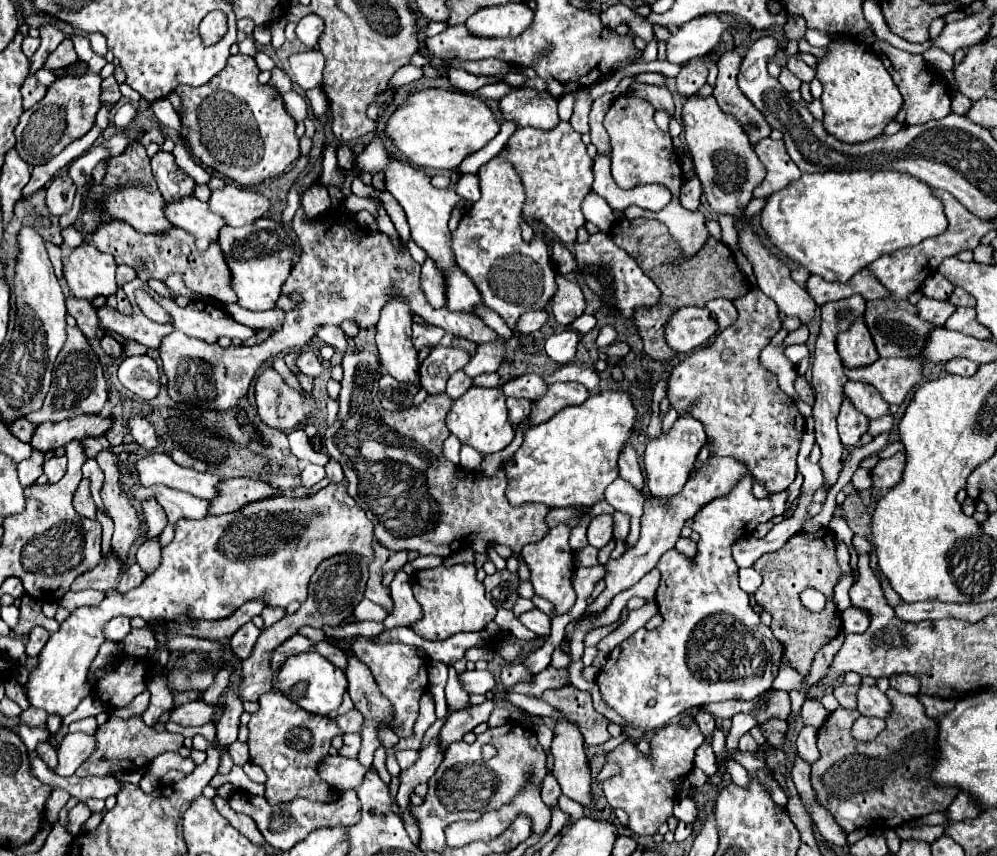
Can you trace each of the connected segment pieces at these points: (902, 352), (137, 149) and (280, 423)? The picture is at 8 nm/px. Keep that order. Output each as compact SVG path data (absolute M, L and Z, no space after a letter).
M872 300L866 304L864 314L866 326L874 338L876 350L880 356L904 356L904 358L916 358L924 346L924 340L932 328L932 324L924 324L916 316L916 308L910 302L892 302L892 300Z
M136 140L132 142L120 156L114 156L108 162L108 172L104 176L102 188L90 188L86 200L86 214L84 214L84 230L92 234L98 222L108 218L128 220L140 232L166 232L170 228L168 218L162 212L164 198L158 192L158 186L150 172L150 158L146 156L146 148Z
M268 366L260 376L258 376L258 382L256 382L256 406L258 406L258 414L260 418L272 426L272 428L278 428L278 430L292 430L296 426L300 426L304 420L308 420L312 416L312 410L314 410L314 394L312 392L306 392L302 394L300 390L288 386L282 376L272 368Z

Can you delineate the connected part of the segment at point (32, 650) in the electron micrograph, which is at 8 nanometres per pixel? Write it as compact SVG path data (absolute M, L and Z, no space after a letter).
M34 628L32 632L30 632L30 636L28 636L28 644L26 644L26 654L28 656L32 656L32 658L36 658L38 654L40 654L40 650L44 648L44 644L48 642L48 638L50 638L50 634L44 630L44 628Z

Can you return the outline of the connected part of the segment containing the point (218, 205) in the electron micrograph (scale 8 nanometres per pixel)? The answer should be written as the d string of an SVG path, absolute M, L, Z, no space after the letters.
M226 184L224 188L214 190L208 206L214 214L224 216L228 226L244 226L250 220L266 216L270 210L270 202L258 190L242 188L236 184Z

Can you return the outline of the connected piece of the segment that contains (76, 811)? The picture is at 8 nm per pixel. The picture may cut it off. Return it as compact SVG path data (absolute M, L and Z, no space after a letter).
M76 804L72 810L70 810L70 826L68 826L68 832L72 832L72 836L76 836L80 832L80 826L90 818L90 808L86 804Z

